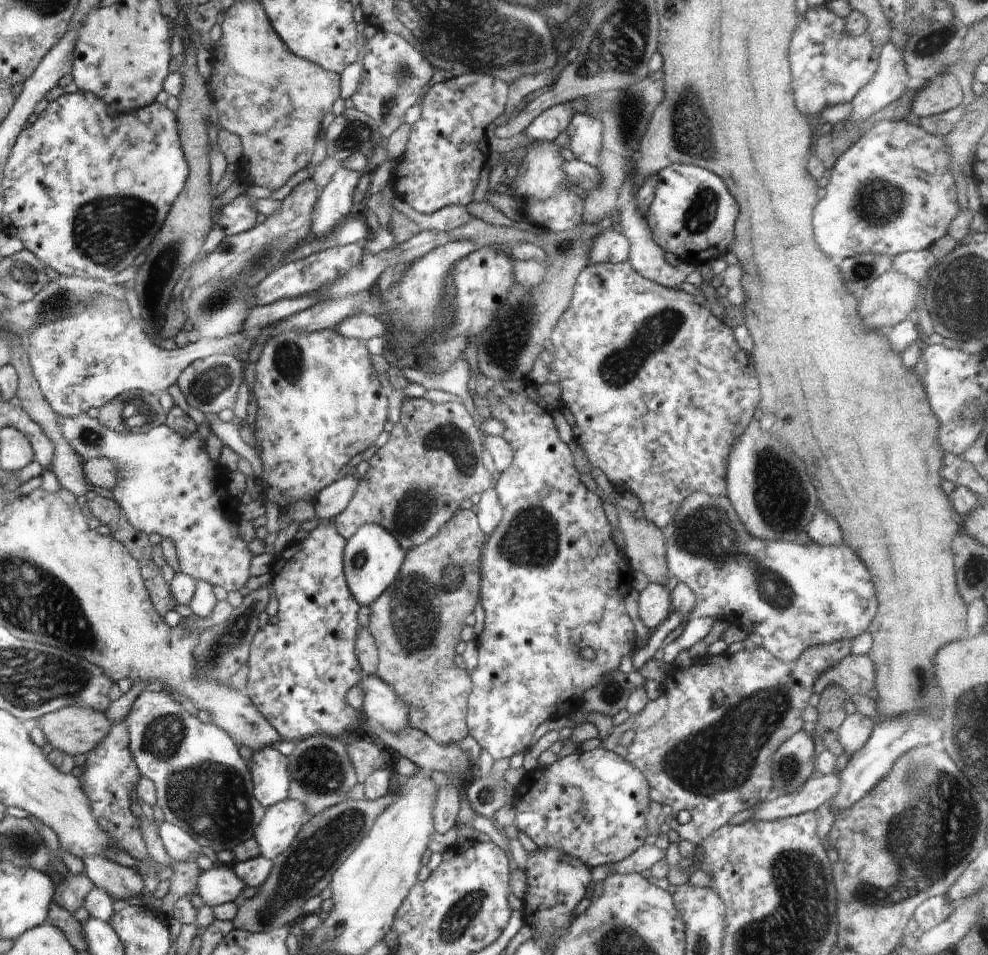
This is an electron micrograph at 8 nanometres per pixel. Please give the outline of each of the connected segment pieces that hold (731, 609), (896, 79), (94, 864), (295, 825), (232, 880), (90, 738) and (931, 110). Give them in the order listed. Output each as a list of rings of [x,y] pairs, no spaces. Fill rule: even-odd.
[[[702,491],[690,493],[681,502],[671,522],[661,531],[666,539],[670,576],[676,576],[695,594],[695,607],[689,618],[714,617],[739,625],[748,634],[758,632],[762,636],[761,646],[778,660],[792,662],[808,647],[851,640],[868,630],[876,614],[878,602],[872,578],[850,548],[753,539],[727,496],[710,496]]]
[[[893,43],[882,47],[874,76],[851,100],[850,121],[865,121],[871,114],[902,96],[907,89],[908,74],[902,53]]]
[[[103,855],[83,856],[86,876],[94,886],[103,888],[114,900],[127,900],[144,890],[142,879],[131,867],[111,861]]]
[[[288,798],[269,806],[254,836],[261,855],[272,860],[288,849],[310,817],[306,807],[294,799]]]
[[[221,862],[214,864],[204,872],[200,873],[197,880],[197,902],[208,904],[212,907],[229,903],[235,900],[237,894],[241,893],[245,882],[236,876],[236,873]]]
[[[64,707],[60,711],[46,713],[33,722],[43,732],[53,749],[60,749],[73,757],[94,750],[112,730],[112,724],[104,713],[84,707]]]
[[[940,72],[916,92],[910,111],[916,114],[918,119],[922,116],[942,114],[962,102],[962,87],[952,73]]]

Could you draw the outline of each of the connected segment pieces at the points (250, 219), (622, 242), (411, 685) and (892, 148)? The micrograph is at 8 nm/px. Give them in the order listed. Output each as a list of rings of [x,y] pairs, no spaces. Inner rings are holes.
[[[243,194],[236,197],[231,204],[224,205],[214,213],[215,224],[224,228],[228,236],[237,235],[250,230],[256,224],[257,210],[253,207],[255,198],[244,198]]]
[[[618,228],[606,229],[593,240],[589,252],[589,264],[628,261],[630,247],[630,241]]]
[[[459,508],[434,538],[406,551],[396,581],[369,606],[371,613],[367,629],[374,637],[379,652],[375,674],[390,684],[390,688],[394,688],[400,700],[408,706],[408,725],[430,736],[438,744],[458,744],[469,734],[466,717],[472,690],[471,675],[452,660],[456,652],[454,648],[460,642],[460,630],[466,626],[466,618],[474,612],[480,598],[481,556],[486,541],[487,536],[479,527],[477,514],[470,509]]]
[[[882,119],[874,126],[871,126],[853,145],[851,145],[844,153],[842,153],[834,166],[830,170],[830,183],[826,186],[826,196],[816,204],[814,208],[814,238],[816,244],[820,246],[822,252],[826,252],[832,258],[848,258],[848,256],[858,256],[864,253],[888,254],[894,258],[900,253],[906,251],[919,251],[929,248],[934,240],[947,234],[948,226],[952,222],[952,218],[960,213],[959,203],[956,196],[956,184],[954,184],[954,175],[951,171],[950,156],[945,145],[945,138],[942,135],[932,135],[921,126],[914,125],[906,119]]]

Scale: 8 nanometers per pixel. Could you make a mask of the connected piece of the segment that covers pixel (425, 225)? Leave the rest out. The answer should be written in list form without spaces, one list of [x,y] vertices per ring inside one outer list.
[[[398,196],[394,197],[391,203],[395,210],[416,222],[422,230],[453,231],[464,225],[469,218],[476,218],[462,205],[448,205],[431,215],[425,215],[410,208],[410,205]]]

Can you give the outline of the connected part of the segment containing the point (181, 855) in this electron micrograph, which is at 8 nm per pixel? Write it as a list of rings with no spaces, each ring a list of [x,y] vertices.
[[[162,821],[158,824],[158,830],[166,852],[174,862],[194,861],[196,863],[197,858],[204,855],[201,846],[193,836],[178,828],[178,825]]]

